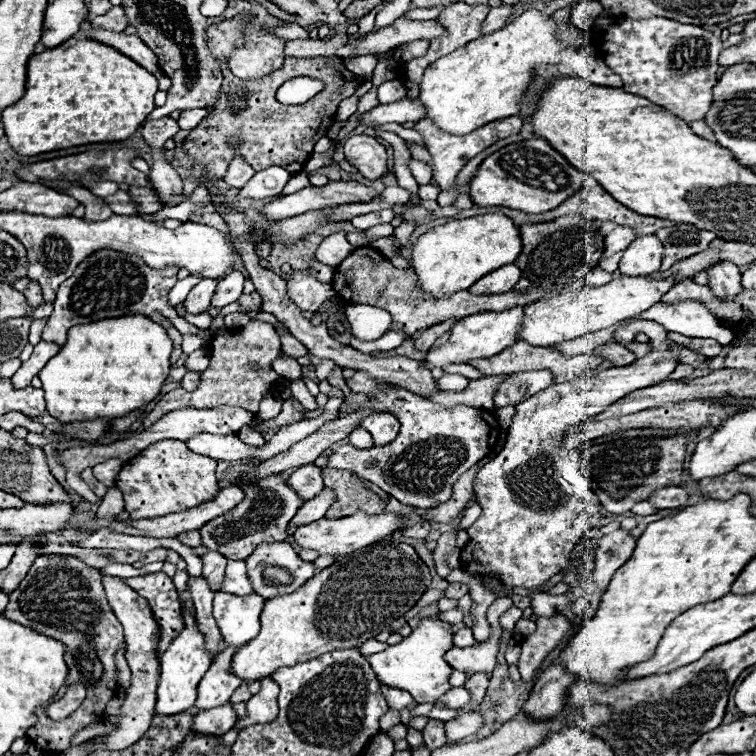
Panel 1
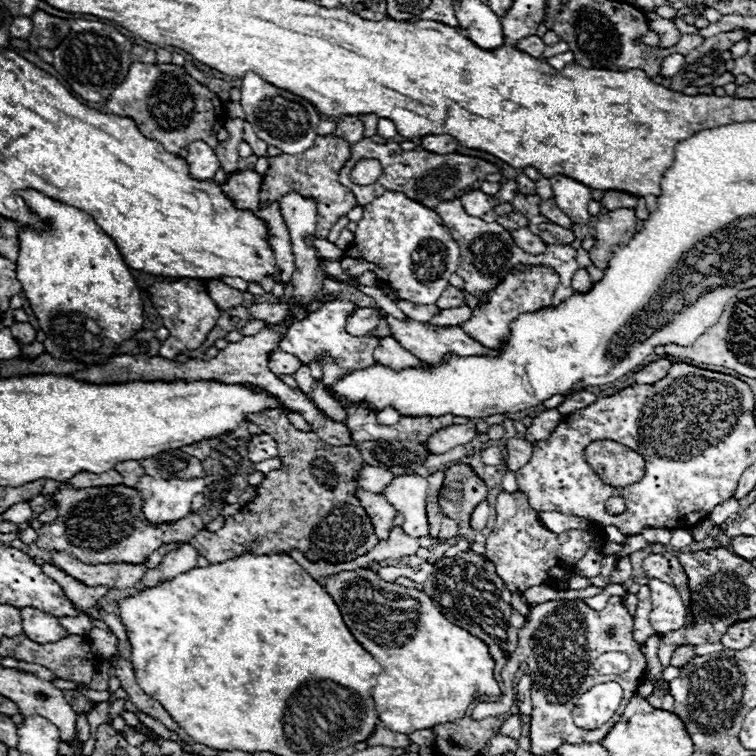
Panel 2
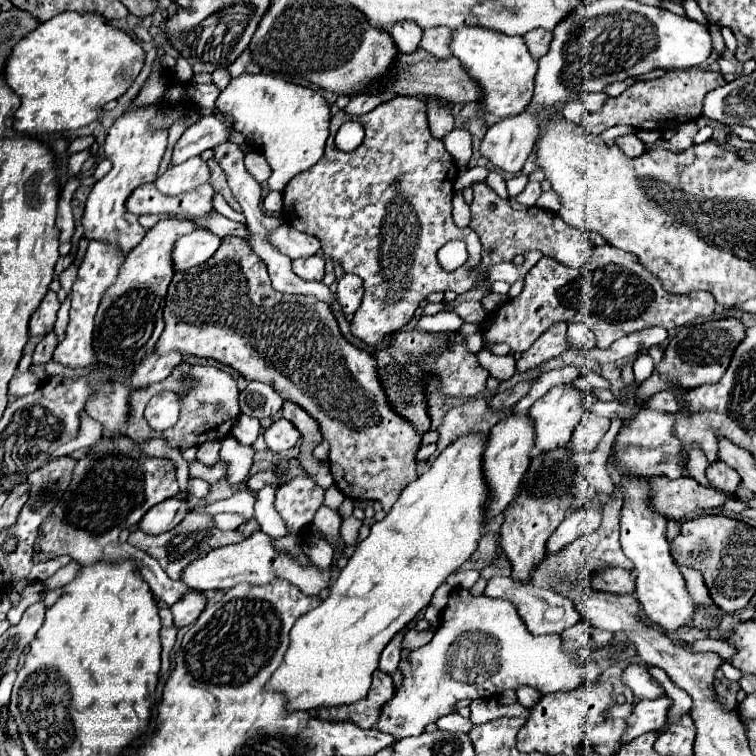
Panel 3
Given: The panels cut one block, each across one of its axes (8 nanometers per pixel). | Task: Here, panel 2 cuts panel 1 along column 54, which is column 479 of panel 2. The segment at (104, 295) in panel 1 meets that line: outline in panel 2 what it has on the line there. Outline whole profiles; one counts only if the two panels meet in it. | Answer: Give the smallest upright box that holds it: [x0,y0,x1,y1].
[460,264,558,348]

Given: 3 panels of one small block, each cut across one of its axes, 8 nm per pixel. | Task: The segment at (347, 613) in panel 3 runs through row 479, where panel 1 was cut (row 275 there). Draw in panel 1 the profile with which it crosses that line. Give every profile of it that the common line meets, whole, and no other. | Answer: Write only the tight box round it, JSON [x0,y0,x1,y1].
[412,212,522,296]

